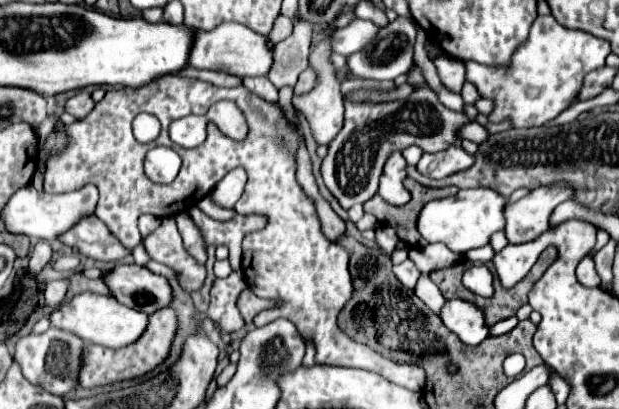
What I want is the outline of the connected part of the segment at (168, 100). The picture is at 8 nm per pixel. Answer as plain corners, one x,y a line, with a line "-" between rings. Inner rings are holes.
159,77
153,85
145,89
113,89
95,105
95,109
85,117
67,125
69,145
51,159
45,173
45,191
67,193
93,183
99,187
103,197
103,213
109,213
105,225
111,233
127,247
133,249
141,237
137,229
137,219
143,213
155,217
175,217
183,211
189,211
203,197
213,191
215,183
223,179
231,169
243,167
249,177
249,197
241,205
241,215
263,213
269,217
269,223
261,231
253,231
243,239
243,275
249,289
263,299
283,299
283,307
261,311
253,323
255,327
267,325
279,317
289,319
305,341
311,341
315,347
317,365
335,365
335,367
359,367
375,371
411,391
423,391
425,371
415,363
395,363
367,345
349,341
345,333
337,327
337,313
351,297
351,277
349,277
349,253
329,241
321,229
317,217
315,201
305,195
303,187
297,183
297,149
303,143
303,135
297,131
297,123
287,119
281,105
275,101
265,101
263,97
251,93
245,87
215,87
201,79
191,77
-
221,99
235,101
241,113
247,119
249,135
241,141
235,141
223,135
215,123
207,125
207,141
195,149
185,149
175,145
169,139
169,125
175,119
185,115
205,115
209,107
-
141,111
153,113
161,121
159,139
149,145
141,145
131,131
131,121
-
167,145
179,153
183,167
173,183
159,185
153,183
143,171
143,159
149,149

